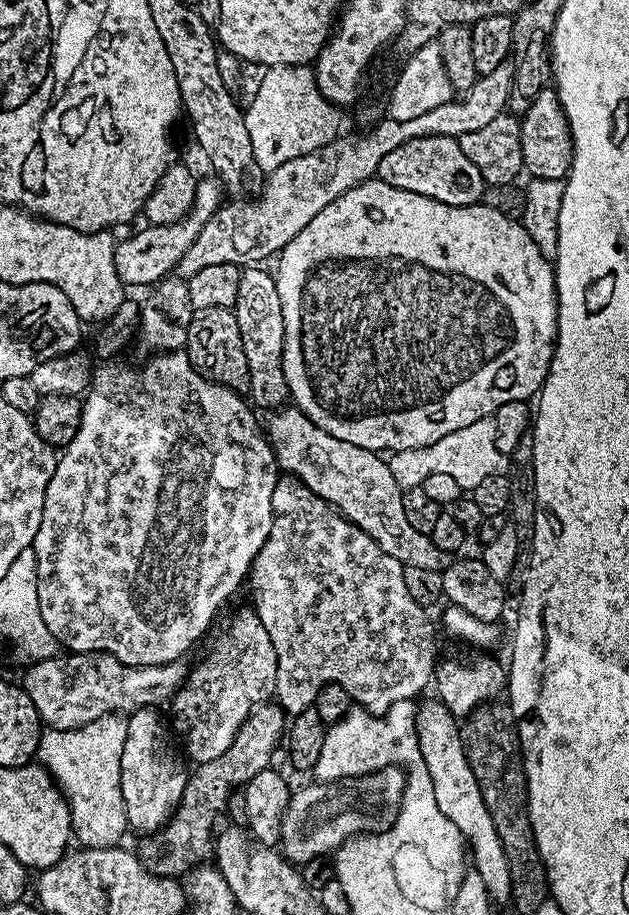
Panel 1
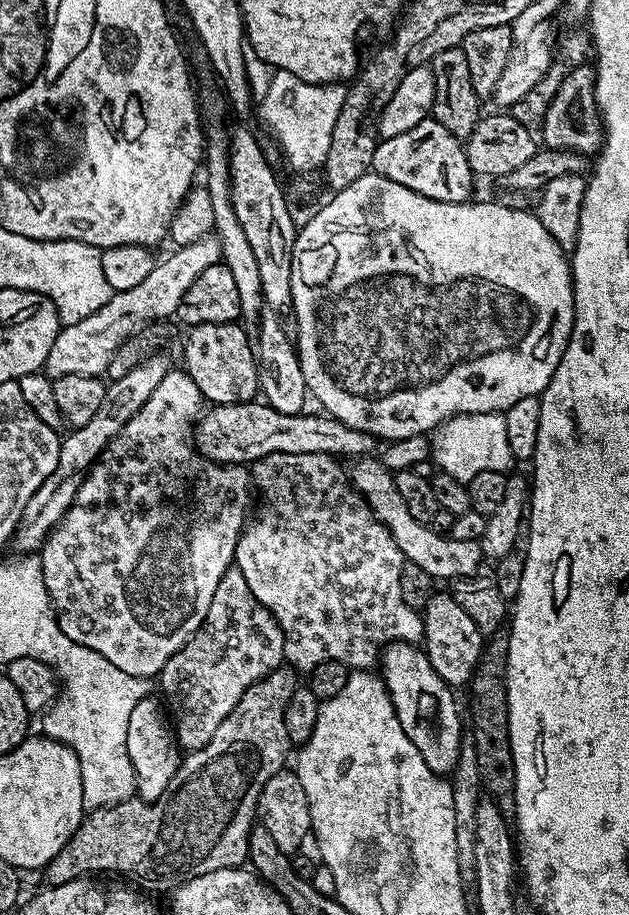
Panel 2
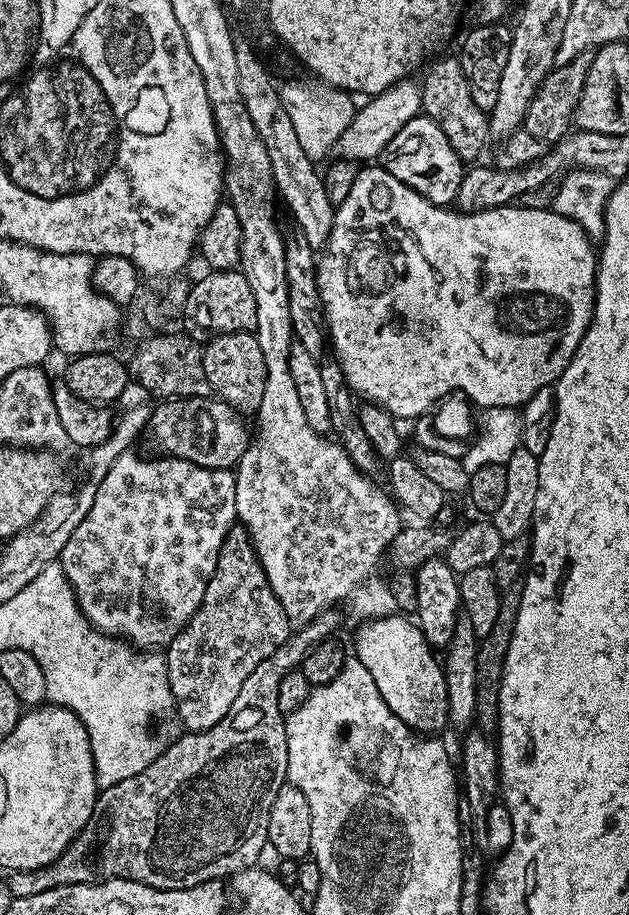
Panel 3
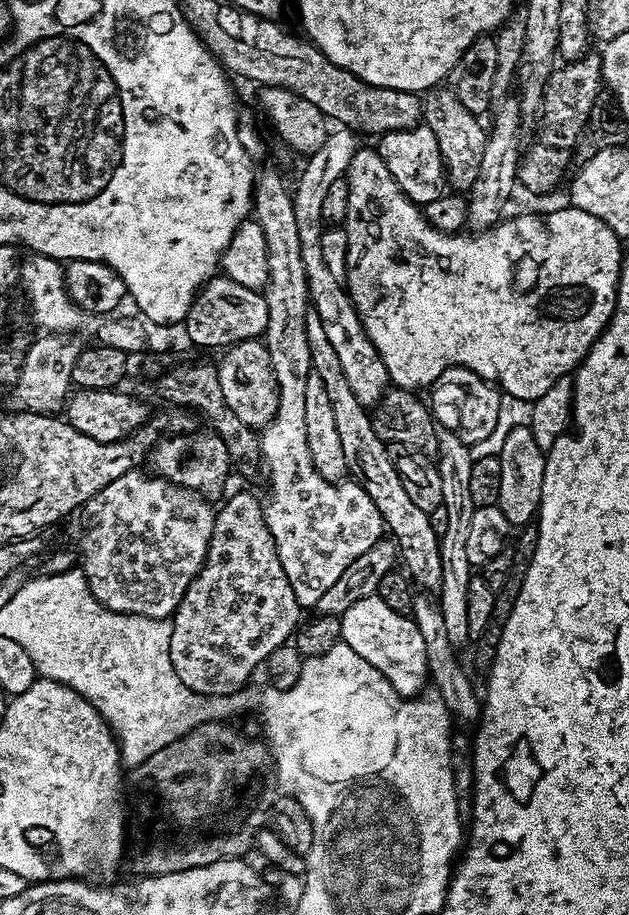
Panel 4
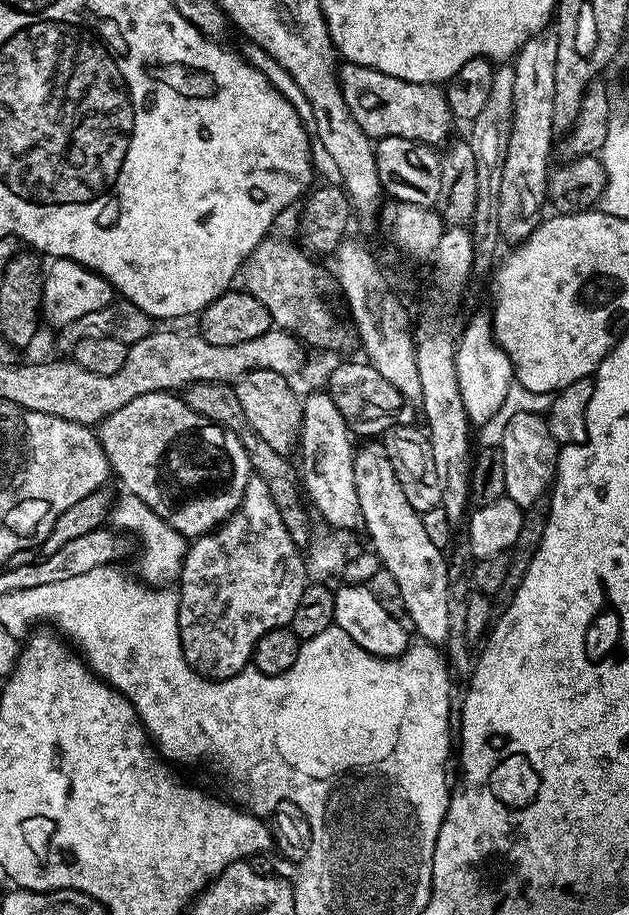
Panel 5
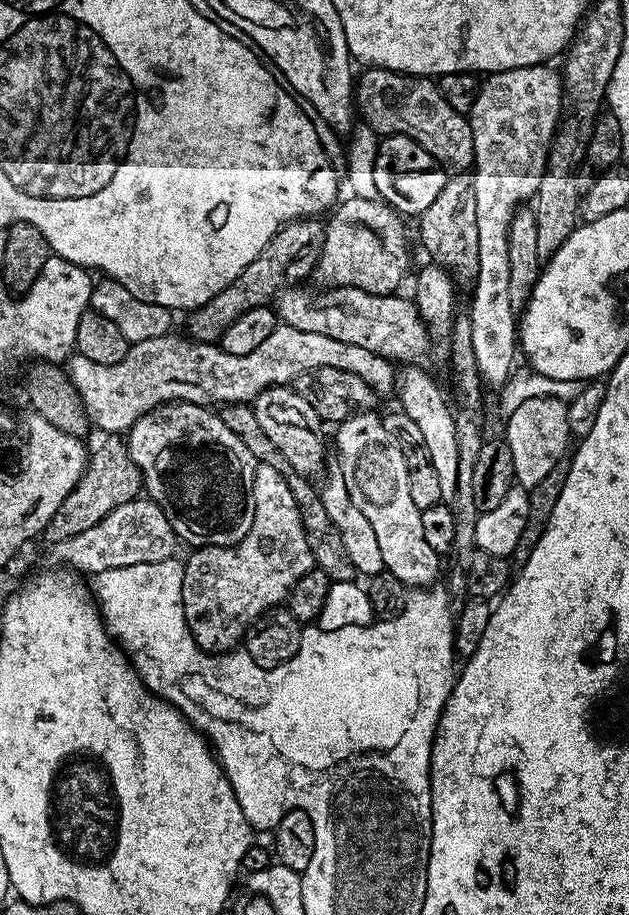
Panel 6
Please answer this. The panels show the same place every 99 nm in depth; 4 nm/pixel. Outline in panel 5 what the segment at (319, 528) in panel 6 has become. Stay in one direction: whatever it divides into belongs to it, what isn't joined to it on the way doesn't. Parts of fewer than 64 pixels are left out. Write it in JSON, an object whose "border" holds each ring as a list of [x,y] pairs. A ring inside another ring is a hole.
{"border":[[[198,382],[183,389],[182,399],[190,406],[190,410],[200,412],[216,424],[220,424],[223,428],[231,428],[235,432],[250,458],[253,473],[262,477],[270,486],[270,494],[278,506],[294,542],[297,546],[307,545],[310,540],[310,535],[308,536],[308,516],[304,513],[305,505],[302,503],[302,492],[298,487],[297,473],[294,471],[293,465],[292,468],[288,465],[289,457],[285,453],[274,450],[274,446],[268,445],[263,440],[262,434],[258,434],[258,430],[254,430],[246,422],[246,414],[242,414],[242,404],[238,402],[235,387],[231,383]]]}

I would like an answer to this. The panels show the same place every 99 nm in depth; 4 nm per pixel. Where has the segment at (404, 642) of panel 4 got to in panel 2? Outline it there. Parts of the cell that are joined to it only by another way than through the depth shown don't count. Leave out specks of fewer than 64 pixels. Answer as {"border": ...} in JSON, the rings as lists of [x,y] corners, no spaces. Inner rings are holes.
{"border":[[[397,642],[385,647],[379,661],[379,667],[384,667],[382,679],[388,687],[392,705],[396,711],[398,722],[418,746],[418,754],[430,766],[430,770],[437,774],[451,774],[456,769],[459,760],[462,729],[460,730],[460,712],[456,709],[453,689],[448,687],[442,678],[438,678],[438,670],[430,666],[430,658],[423,647],[414,644]]]}

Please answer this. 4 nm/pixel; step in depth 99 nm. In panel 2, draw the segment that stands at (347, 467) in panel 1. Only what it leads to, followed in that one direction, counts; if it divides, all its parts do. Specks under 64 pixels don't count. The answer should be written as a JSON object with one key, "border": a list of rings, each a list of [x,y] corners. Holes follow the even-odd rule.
{"border":[[[360,458],[350,468],[350,480],[368,501],[368,507],[388,528],[388,533],[394,538],[398,550],[404,555],[405,561],[420,566],[430,574],[436,582],[451,582],[459,576],[474,576],[481,571],[480,563],[485,563],[486,557],[480,548],[479,540],[467,541],[455,539],[442,533],[436,533],[427,524],[420,524],[410,518],[410,510],[406,510],[406,502],[402,502],[402,494],[398,494],[393,473],[384,468],[379,459]]]}

